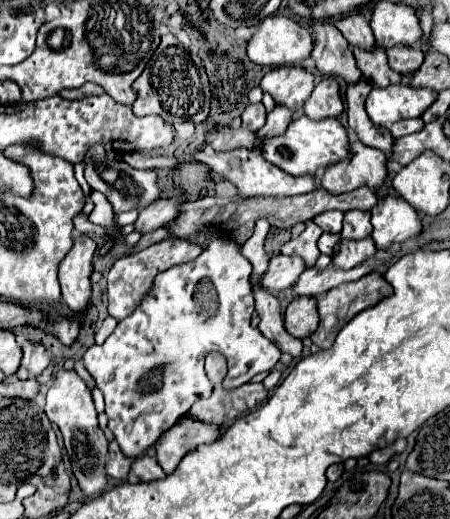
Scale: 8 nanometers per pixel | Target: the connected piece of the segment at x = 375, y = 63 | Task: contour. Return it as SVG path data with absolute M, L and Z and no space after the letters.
M377 48L375 52L367 52L367 50L353 50L355 58L357 58L357 68L361 70L361 74L371 80L373 86L377 88L387 88L391 84L399 84L401 82L401 74L393 72L387 64L387 54L385 50Z

